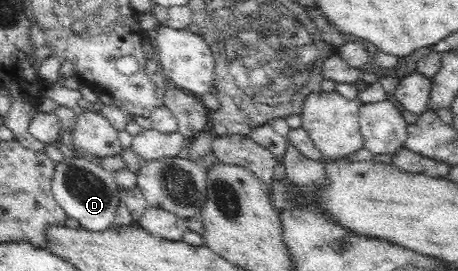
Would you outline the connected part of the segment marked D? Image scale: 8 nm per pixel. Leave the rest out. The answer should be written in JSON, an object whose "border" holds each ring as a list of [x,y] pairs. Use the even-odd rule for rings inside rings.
{"border":[[[73,156],[61,163],[55,164],[55,175],[52,179],[51,189],[57,203],[65,213],[89,232],[103,232],[113,226],[114,216],[121,200],[120,188],[114,181],[114,174],[106,171],[100,165]]]}

